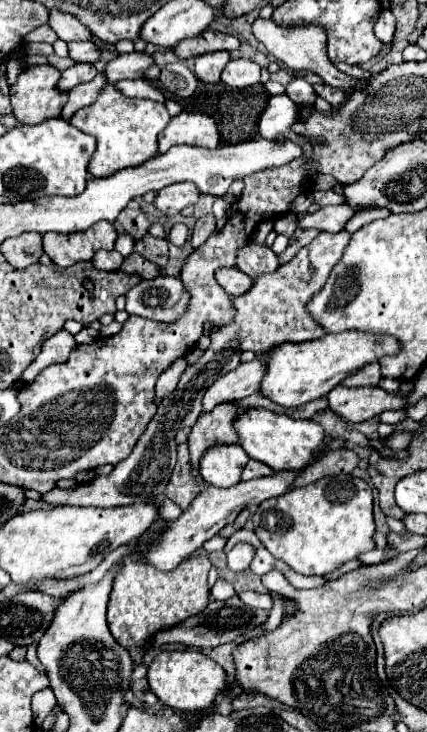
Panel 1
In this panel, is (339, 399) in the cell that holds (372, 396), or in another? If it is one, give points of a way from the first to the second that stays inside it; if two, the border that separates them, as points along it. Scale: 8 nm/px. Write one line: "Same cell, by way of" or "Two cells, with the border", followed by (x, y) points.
Same cell, by way of (341, 398)

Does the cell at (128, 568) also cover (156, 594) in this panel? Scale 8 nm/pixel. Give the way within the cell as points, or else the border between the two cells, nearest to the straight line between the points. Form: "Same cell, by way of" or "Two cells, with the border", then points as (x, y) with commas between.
Same cell, by way of (144, 597)

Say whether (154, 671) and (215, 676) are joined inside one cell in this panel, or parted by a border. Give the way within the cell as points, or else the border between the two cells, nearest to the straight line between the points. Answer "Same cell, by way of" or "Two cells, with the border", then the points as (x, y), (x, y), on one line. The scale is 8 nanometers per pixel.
Same cell, by way of (154, 673)

